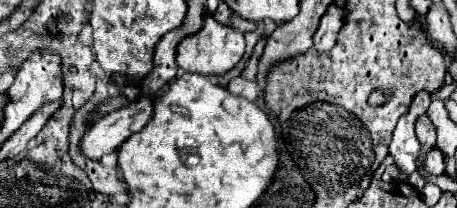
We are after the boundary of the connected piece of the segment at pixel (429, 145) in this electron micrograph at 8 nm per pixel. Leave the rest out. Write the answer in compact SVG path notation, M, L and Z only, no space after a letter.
M426 114L416 120L416 136L418 136L418 142L420 142L420 146L422 146L422 154L418 154L418 162L416 162L416 166L418 166L418 170L420 170L420 168L424 168L422 160L426 158L426 152L430 152L430 150L434 148L434 144L436 144L436 128L434 128L434 124L428 120Z

